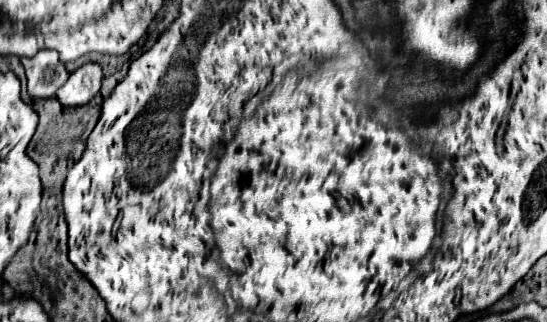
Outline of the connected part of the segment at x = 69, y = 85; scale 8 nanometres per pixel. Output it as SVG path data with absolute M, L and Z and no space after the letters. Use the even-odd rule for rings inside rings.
M93 62L83 64L57 90L55 98L63 106L85 106L99 92L101 80L103 80L103 70L99 64Z

